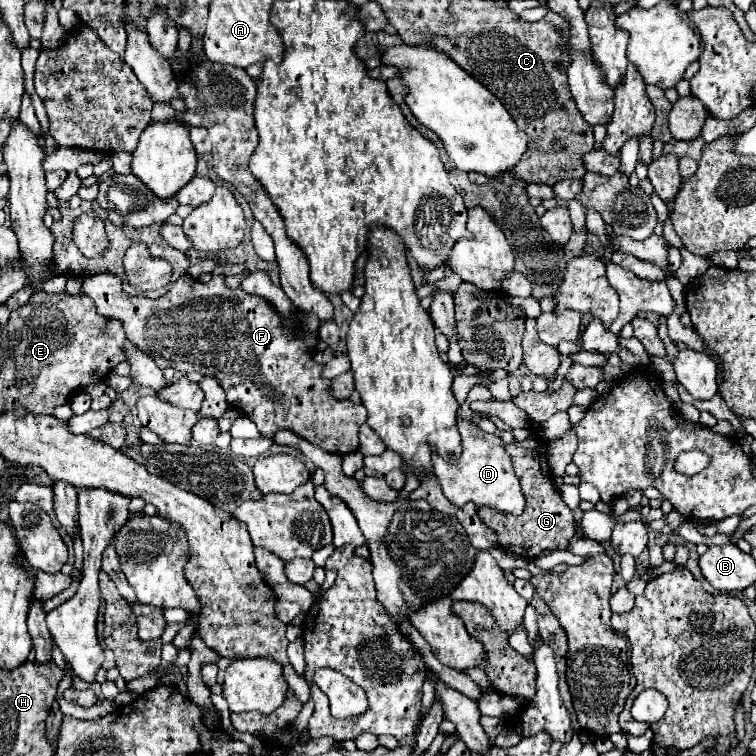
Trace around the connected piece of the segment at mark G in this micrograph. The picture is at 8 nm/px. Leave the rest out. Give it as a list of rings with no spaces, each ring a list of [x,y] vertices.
[[[530,438],[526,442],[506,444],[506,450],[512,456],[514,470],[518,474],[522,490],[526,492],[526,500],[528,500],[526,512],[522,516],[502,516],[500,512],[490,512],[490,508],[482,508],[482,512],[478,512],[480,520],[498,534],[498,546],[502,550],[510,554],[518,554],[526,560],[534,560],[540,552],[566,550],[570,538],[576,534],[574,518],[572,518],[572,510],[564,504],[560,492],[554,488],[546,460],[546,448],[536,438]]]

